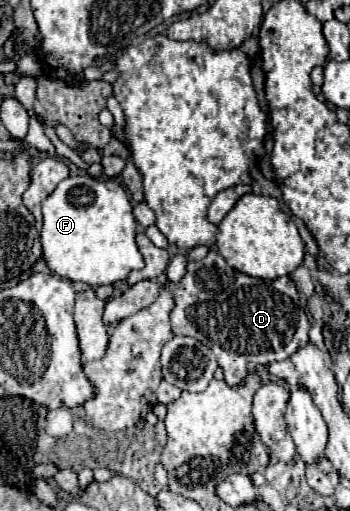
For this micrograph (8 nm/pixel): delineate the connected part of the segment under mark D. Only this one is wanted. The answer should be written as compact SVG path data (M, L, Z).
M213 249L199 261L187 261L187 273L179 283L139 281L129 285L121 295L107 299L103 323L109 327L139 313L159 297L161 289L167 289L175 301L171 311L173 335L187 335L207 345L215 353L227 385L239 385L247 371L257 365L283 361L309 343L309 319L299 305L295 283L289 277L275 281L249 277L229 267Z

